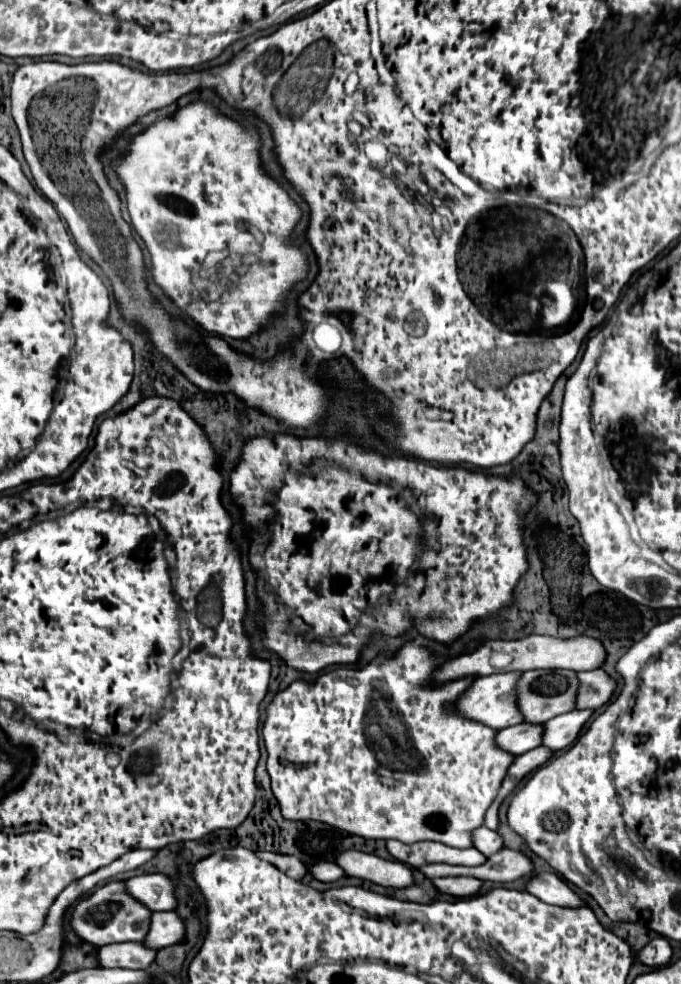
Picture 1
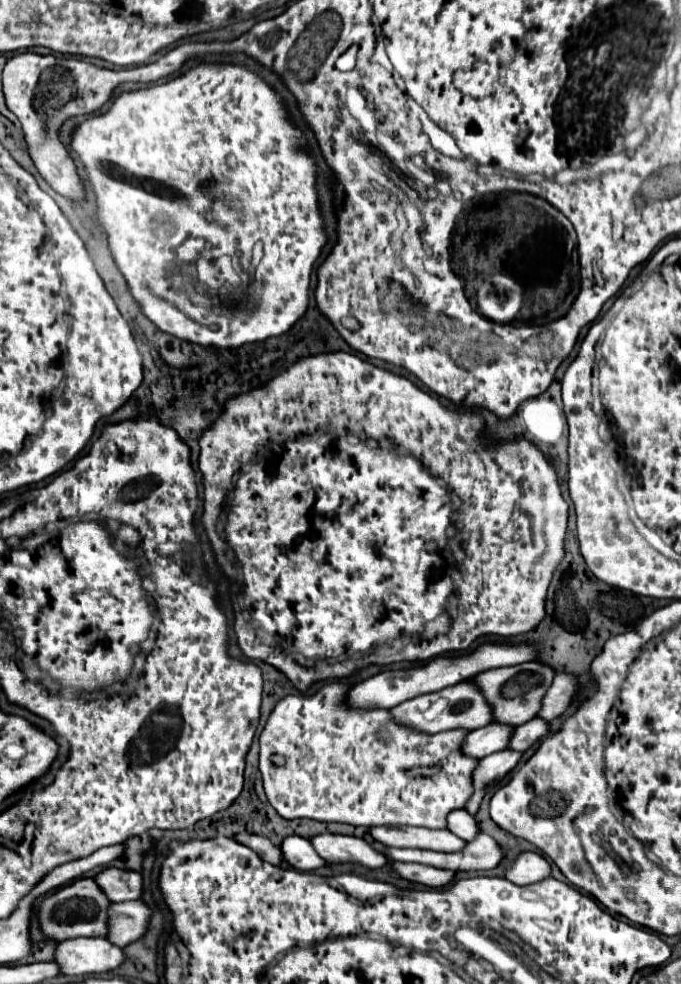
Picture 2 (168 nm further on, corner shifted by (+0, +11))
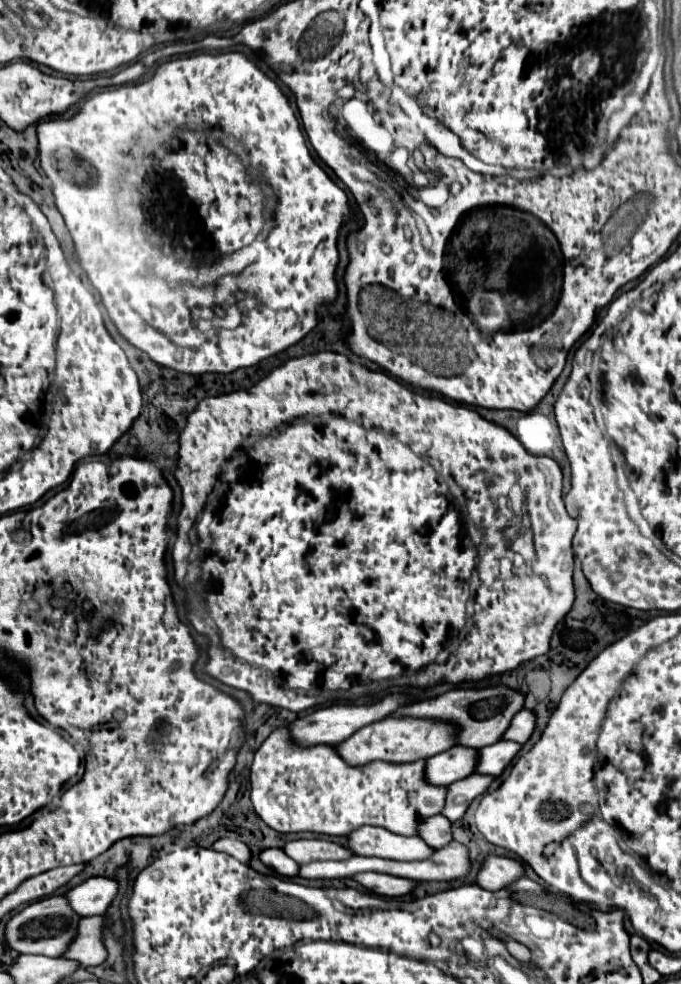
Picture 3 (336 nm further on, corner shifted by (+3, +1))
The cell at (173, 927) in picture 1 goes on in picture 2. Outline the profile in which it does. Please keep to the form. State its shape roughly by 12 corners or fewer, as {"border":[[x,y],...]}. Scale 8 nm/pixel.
{"border":[[144,901],[112,905],[112,941],[126,947],[148,933]]}

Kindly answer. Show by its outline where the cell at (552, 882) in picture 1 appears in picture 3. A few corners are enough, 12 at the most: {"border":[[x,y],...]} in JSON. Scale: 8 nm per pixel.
{"border":[[487,855],[475,883],[497,891],[523,875],[519,861]]}

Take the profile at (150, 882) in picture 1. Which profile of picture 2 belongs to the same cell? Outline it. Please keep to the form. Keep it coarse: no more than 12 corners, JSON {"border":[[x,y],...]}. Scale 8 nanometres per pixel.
{"border":[[108,867],[96,883],[108,899],[140,899],[144,879],[138,871]]}

